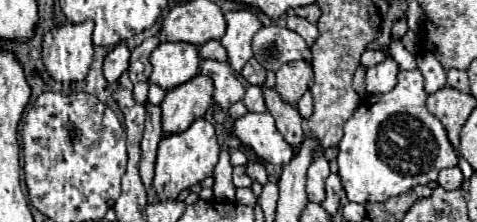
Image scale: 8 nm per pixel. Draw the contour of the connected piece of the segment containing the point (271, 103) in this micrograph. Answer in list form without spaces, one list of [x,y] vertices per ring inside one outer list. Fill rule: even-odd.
[[[263,88],[263,96],[265,96],[265,104],[267,110],[271,112],[271,116],[275,118],[275,126],[279,130],[279,134],[285,138],[285,142],[293,148],[293,152],[299,150],[301,142],[305,140],[305,132],[303,132],[303,118],[299,116],[297,108],[293,108],[291,104],[285,104],[277,92],[273,88]]]

